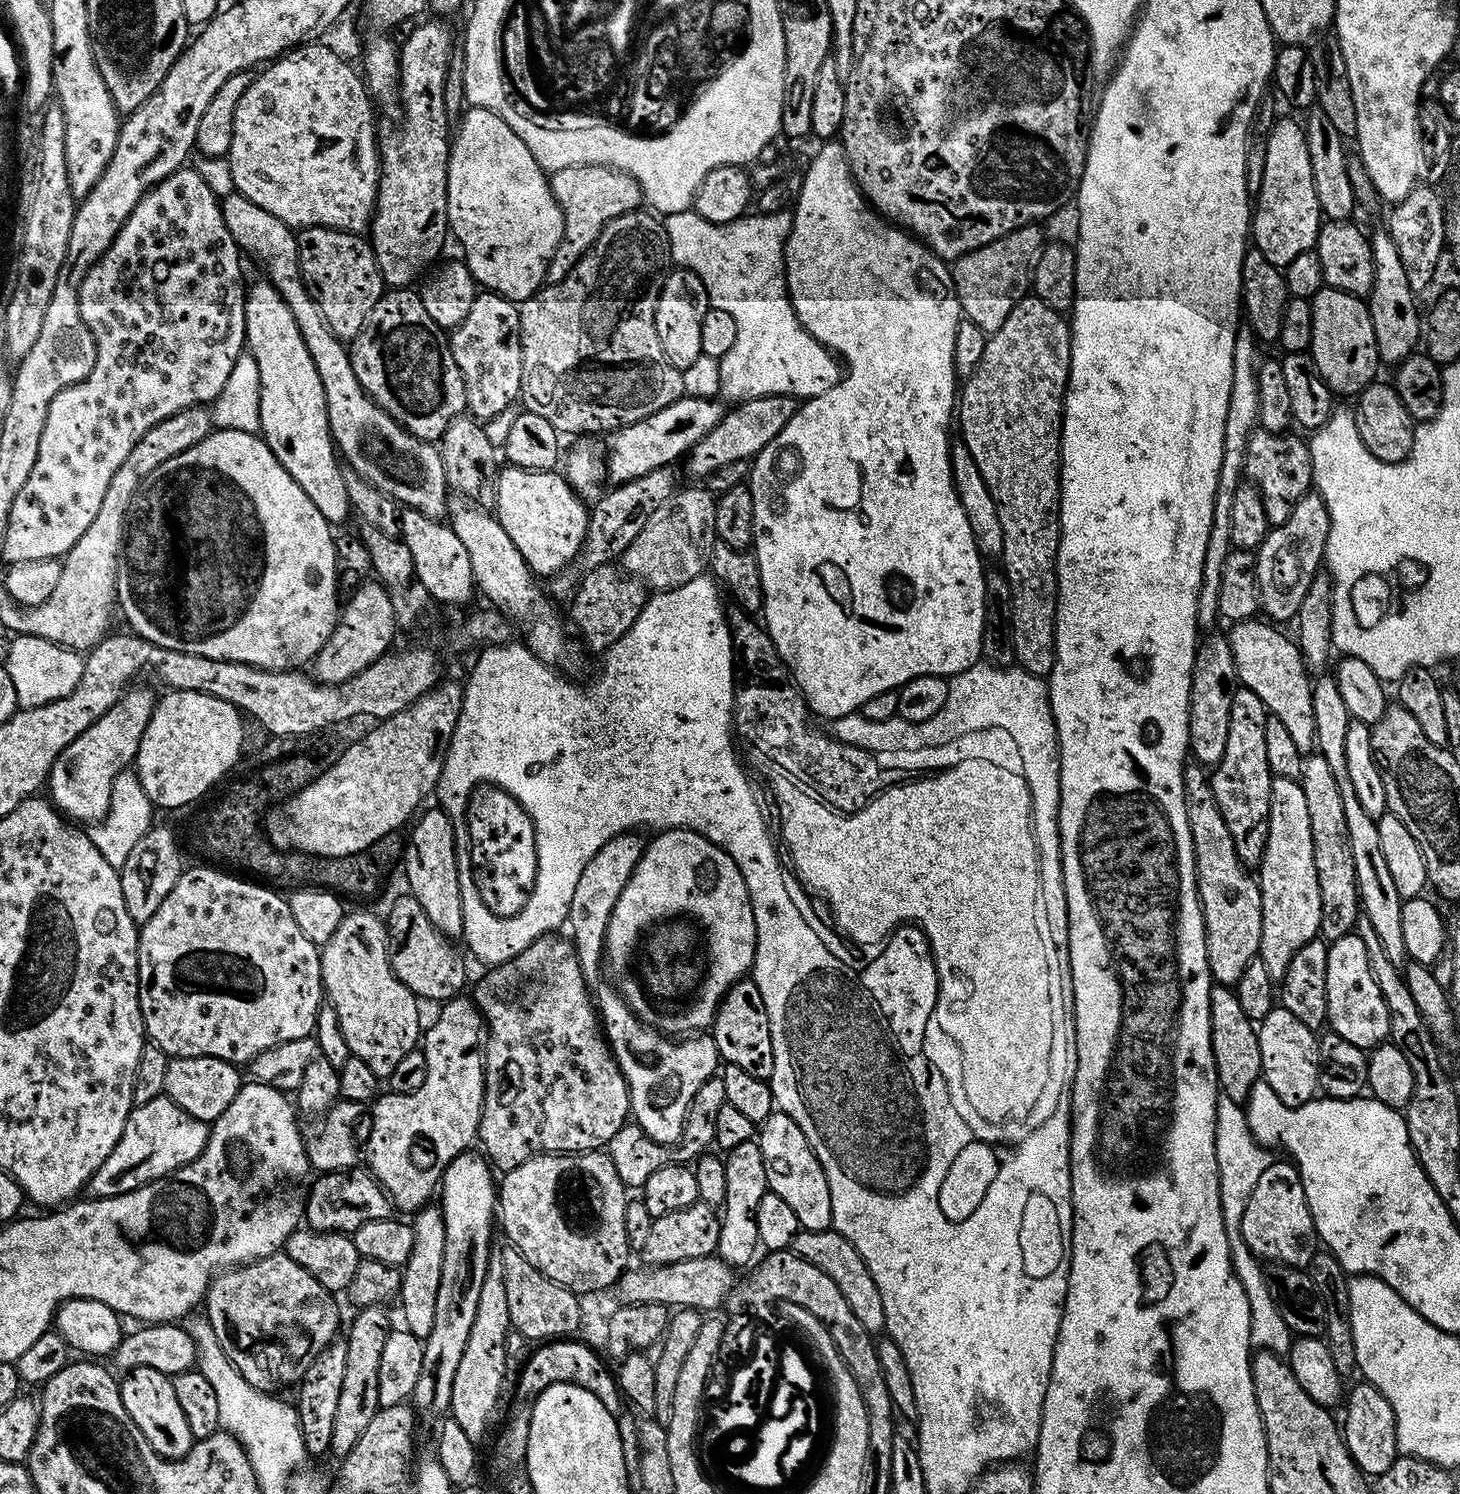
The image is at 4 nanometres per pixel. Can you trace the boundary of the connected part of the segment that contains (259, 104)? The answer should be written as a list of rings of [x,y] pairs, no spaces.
[[[326,54],[322,60],[292,60],[284,58],[273,63],[267,69],[265,76],[260,76],[252,85],[247,85],[246,91],[237,106],[236,121],[233,124],[232,148],[230,163],[233,174],[235,191],[245,196],[254,206],[266,210],[275,220],[280,220],[284,225],[293,230],[307,230],[309,228],[326,228],[329,230],[352,230],[360,228],[373,215],[380,195],[380,182],[382,179],[382,157],[378,147],[378,112],[372,109],[372,96],[368,93],[369,85],[359,71],[345,64],[337,63],[333,54]]]

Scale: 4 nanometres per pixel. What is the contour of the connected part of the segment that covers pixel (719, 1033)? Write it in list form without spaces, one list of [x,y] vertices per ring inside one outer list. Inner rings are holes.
[[[745,979],[733,986],[718,1009],[712,1026],[716,1044],[723,1058],[742,1070],[749,1079],[771,1081],[775,1070],[774,1044],[767,1016],[763,1013],[758,984]]]

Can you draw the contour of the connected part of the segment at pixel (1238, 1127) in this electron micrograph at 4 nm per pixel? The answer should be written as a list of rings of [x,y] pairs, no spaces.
[[[1224,1098],[1217,1103],[1219,1112],[1216,1121],[1216,1166],[1220,1179],[1220,1206],[1223,1210],[1224,1228],[1230,1238],[1241,1233],[1246,1206],[1262,1174],[1272,1163],[1271,1154],[1267,1149],[1256,1144],[1251,1130],[1247,1125],[1245,1109],[1233,1100]]]

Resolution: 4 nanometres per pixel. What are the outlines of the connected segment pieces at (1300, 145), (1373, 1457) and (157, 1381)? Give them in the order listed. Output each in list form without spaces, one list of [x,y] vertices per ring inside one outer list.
[[[1280,120],[1273,126],[1264,144],[1264,173],[1260,176],[1260,197],[1255,197],[1254,204],[1250,236],[1271,264],[1287,269],[1300,256],[1315,249],[1322,213],[1304,129],[1297,121],[1295,124],[1292,120]]]
[[[1360,1382],[1353,1392],[1351,1389],[1347,1393],[1346,1408],[1347,1404],[1348,1417],[1344,1420],[1344,1426],[1342,1425],[1342,1437],[1348,1445],[1349,1454],[1368,1478],[1386,1474],[1400,1456],[1398,1426],[1390,1402],[1386,1402],[1386,1398],[1373,1384]]]
[[[146,1367],[137,1368],[127,1378],[129,1380],[124,1380],[122,1384],[124,1405],[130,1418],[134,1418],[138,1430],[142,1430],[148,1445],[165,1462],[184,1462],[180,1460],[188,1455],[191,1457],[198,1441],[190,1430],[190,1422],[186,1422],[182,1402],[178,1402],[175,1383],[160,1372]]]

